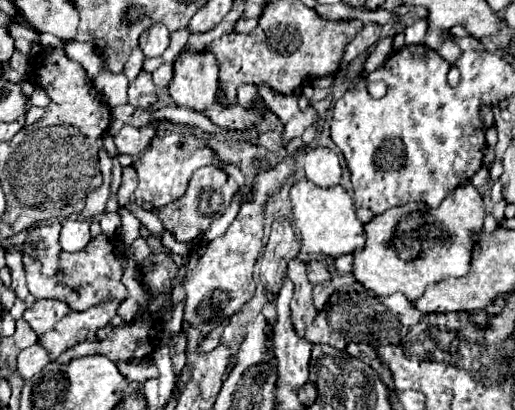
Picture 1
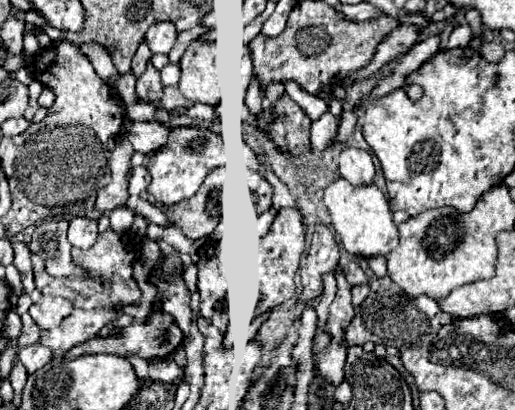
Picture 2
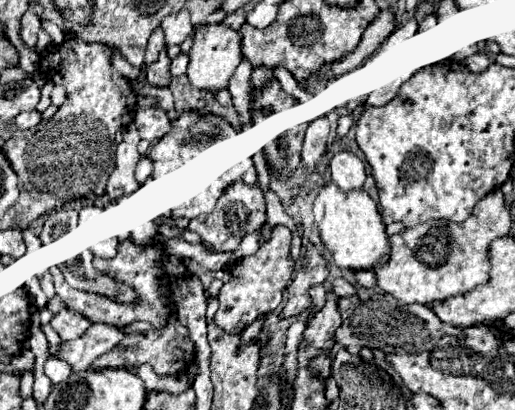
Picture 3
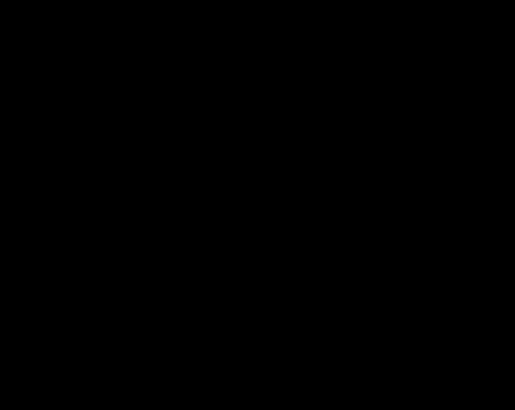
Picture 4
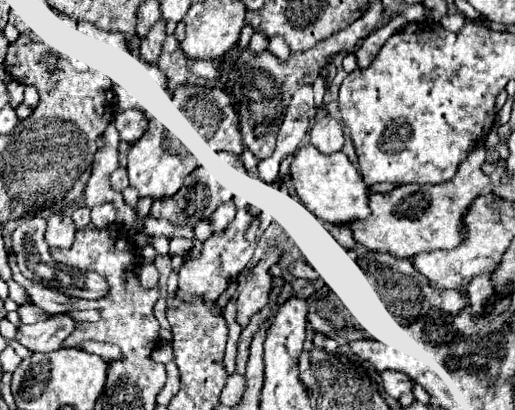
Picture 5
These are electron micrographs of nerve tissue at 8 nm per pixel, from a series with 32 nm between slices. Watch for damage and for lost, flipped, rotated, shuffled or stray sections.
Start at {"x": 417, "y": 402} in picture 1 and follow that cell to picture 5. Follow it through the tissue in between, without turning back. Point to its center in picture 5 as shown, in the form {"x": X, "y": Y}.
{"x": 398, "y": 384}

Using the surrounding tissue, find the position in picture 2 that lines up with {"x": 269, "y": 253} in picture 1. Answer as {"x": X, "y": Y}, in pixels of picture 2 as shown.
{"x": 311, "y": 253}

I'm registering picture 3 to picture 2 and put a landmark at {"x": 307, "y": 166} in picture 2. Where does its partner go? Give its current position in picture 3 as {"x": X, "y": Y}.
{"x": 299, "y": 174}

